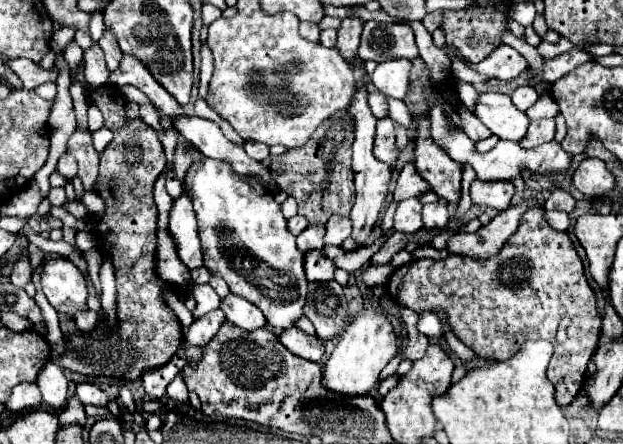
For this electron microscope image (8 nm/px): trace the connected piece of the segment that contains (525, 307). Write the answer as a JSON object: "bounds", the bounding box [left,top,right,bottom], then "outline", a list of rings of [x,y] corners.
{"bounds":[385,208,601,408],"outline":[[[533,208],[523,216],[517,232],[511,236],[511,242],[505,244],[493,258],[461,258],[449,256],[445,260],[413,260],[397,270],[393,270],[389,282],[385,284],[387,294],[401,306],[423,314],[433,312],[437,314],[443,310],[447,314],[447,324],[451,332],[469,346],[479,358],[491,362],[509,360],[515,352],[519,352],[521,344],[527,340],[549,340],[557,342],[555,336],[559,330],[565,332],[565,340],[555,350],[555,366],[547,368],[547,378],[555,386],[555,400],[561,408],[569,406],[581,392],[583,378],[591,356],[597,350],[599,330],[601,330],[601,316],[597,314],[595,294],[589,288],[583,272],[581,258],[577,256],[569,234],[551,228],[541,208]]]}

